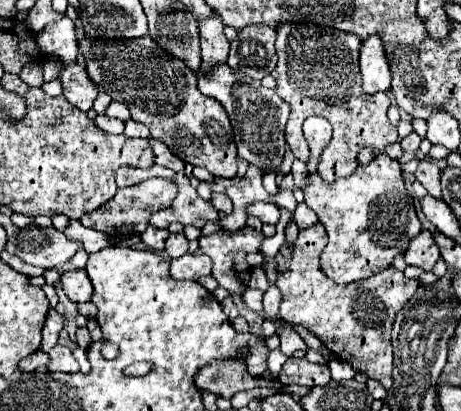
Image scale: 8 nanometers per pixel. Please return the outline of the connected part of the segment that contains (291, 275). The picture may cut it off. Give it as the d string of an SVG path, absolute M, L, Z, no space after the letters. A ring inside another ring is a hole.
M321 224L311 226L307 230L299 232L299 238L295 242L295 252L293 258L283 258L281 254L277 254L275 258L265 258L275 260L279 264L279 272L277 272L277 288L283 294L283 302L281 302L281 318L289 324L301 324L305 326L309 332L313 332L327 348L329 352L343 362L349 362L355 370L367 374L369 378L381 382L387 390L393 384L391 378L391 370L393 370L393 354L391 354L391 328L393 328L393 320L395 314L399 310L403 310L409 302L409 298L415 294L415 290L419 288L417 280L409 280L403 276L401 270L395 270L393 266L381 270L379 274L375 274L373 278L367 278L365 282L355 282L349 286L341 286L335 284L323 270L321 270L321 252L328 242L328 236L325 228Z

